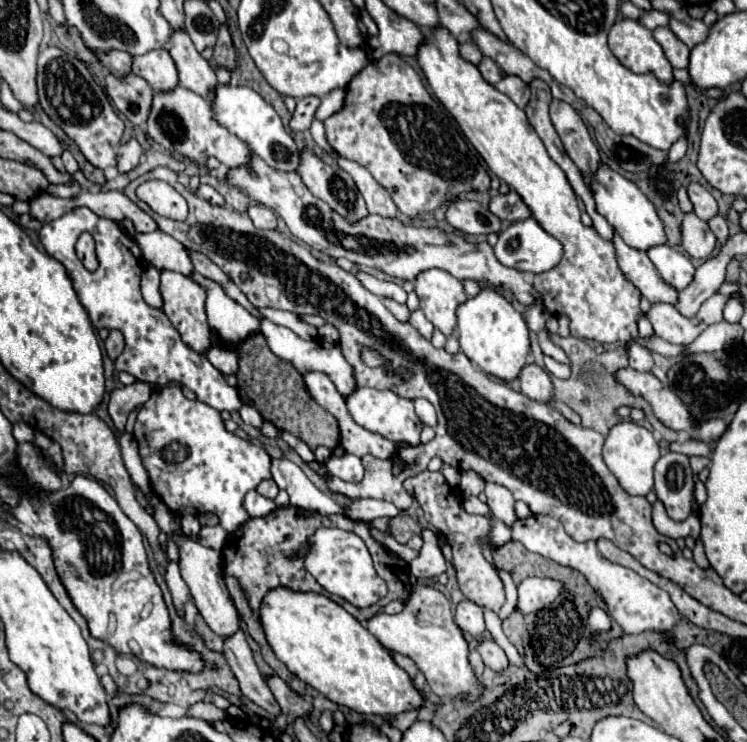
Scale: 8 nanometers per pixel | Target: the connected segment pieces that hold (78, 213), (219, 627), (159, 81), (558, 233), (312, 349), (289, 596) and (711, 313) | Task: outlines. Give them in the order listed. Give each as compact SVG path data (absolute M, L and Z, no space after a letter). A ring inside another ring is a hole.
M74 207L56 221L42 225L40 243L44 245L50 257L54 257L66 267L68 275L74 281L80 303L86 307L90 315L92 325L122 331L126 347L114 361L116 371L126 371L134 375L138 381L156 387L164 387L176 381L192 389L198 395L198 401L208 403L218 411L224 409L234 411L242 405L236 387L228 385L224 375L202 353L196 353L182 341L180 333L174 329L174 325L170 323L170 319L162 309L154 309L142 299L140 291L140 277L144 273L142 253L140 247L120 229L116 221L98 217L88 207ZM84 231L92 233L96 241L96 255L100 265L94 273L86 271L74 253L76 239Z
M180 529L174 531L174 539L180 545L180 573L182 579L188 583L192 599L200 611L200 615L204 617L204 621L208 623L208 627L220 635L220 637L232 637L238 629L240 629L240 617L236 611L236 605L230 597L230 591L226 589L224 577L222 577L222 553L216 553L214 549L208 549L204 545L200 545L198 541L192 541L188 537L182 535Z
M166 49L134 57L132 73L146 79L154 91L172 91L180 85L176 65Z
M444 27L428 31L424 45L418 49L418 63L434 95L458 121L468 141L486 161L488 169L514 189L528 205L538 225L564 245L560 263L532 279L532 285L542 295L546 309L552 315L566 315L574 337L598 343L626 343L636 339L638 321L642 317L642 295L620 273L612 243L602 239L594 227L582 225L576 195L564 171L546 153L546 147L532 129L526 113L508 95L486 83L476 65L458 55L456 37L452 37Z
M262 319L262 335L266 337L268 347L272 349L272 353L278 355L280 359L290 361L300 373L306 373L306 371L322 371L322 373L326 373L326 375L330 377L330 381L336 385L338 393L340 393L344 399L348 399L348 397L356 391L354 367L344 359L340 345L336 345L336 343L326 343L326 341L322 341L322 339L304 341L304 339L300 339L294 331L286 329L286 327L280 327L280 325L274 325L274 323L268 321L268 319Z
M272 589L260 607L260 623L276 657L306 685L330 701L364 715L400 715L426 705L410 675L396 665L392 653L368 633L346 609L324 595Z
M712 295L700 311L694 317L684 317L674 305L668 303L656 303L652 309L646 313L648 321L654 327L656 337L662 337L670 343L680 343L680 345L690 345L712 321L718 321L722 317L722 307L724 307L726 295Z

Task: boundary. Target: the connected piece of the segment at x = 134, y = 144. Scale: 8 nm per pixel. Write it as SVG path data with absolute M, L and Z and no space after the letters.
M136 139L124 143L118 147L118 155L116 155L116 161L118 161L118 171L120 173L128 173L132 171L138 163L140 163L140 155L142 155L142 147Z

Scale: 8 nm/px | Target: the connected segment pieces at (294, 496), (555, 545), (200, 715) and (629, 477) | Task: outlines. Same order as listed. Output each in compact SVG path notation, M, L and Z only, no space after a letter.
M272 459L272 477L276 479L276 485L284 489L290 495L290 503L294 507L316 511L320 515L332 515L332 513L344 513L344 509L326 493L316 489L312 481L304 475L304 471L288 461L288 459Z
M530 515L526 519L518 519L512 525L512 539L520 541L528 551L538 553L542 557L548 557L560 565L572 567L580 571L588 583L598 591L598 595L606 601L610 617L626 631L626 633L642 633L642 631L664 631L668 633L672 625L680 619L678 609L674 607L670 595L652 585L648 579L640 577L632 569L626 569L622 565L610 563L606 557L596 547L596 541L584 541L578 543L574 541L566 531L560 521L548 515Z
M200 701L200 703L194 703L188 711L186 711L188 717L196 717L196 719L204 719L204 721L216 721L216 719L224 719L226 713L218 707L214 707L212 703L206 703L206 701Z
M620 421L614 425L604 443L604 463L618 479L620 487L630 495L646 495L652 491L652 467L660 459L660 447L652 433L632 421Z

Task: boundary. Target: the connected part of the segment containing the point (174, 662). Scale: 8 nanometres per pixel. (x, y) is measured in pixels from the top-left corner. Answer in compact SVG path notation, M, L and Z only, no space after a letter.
M78 475L66 491L56 491L50 495L24 495L20 505L10 511L20 523L28 525L34 535L44 535L52 545L56 571L70 593L72 603L86 617L92 637L110 643L118 653L136 655L138 659L156 667L192 673L202 669L200 655L188 651L186 647L176 647L170 637L170 617L162 599L162 591L148 569L142 533L98 481Z

